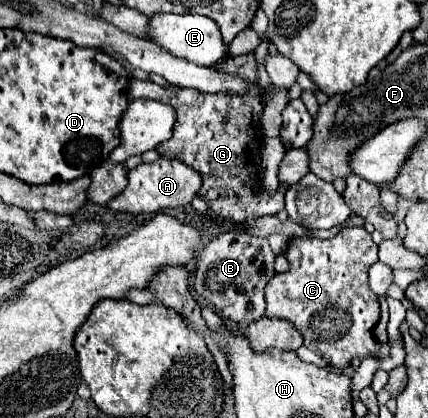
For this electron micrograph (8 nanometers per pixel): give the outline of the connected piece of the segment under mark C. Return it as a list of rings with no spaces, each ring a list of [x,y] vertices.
[[[362,226],[344,228],[330,240],[294,238],[290,240],[284,256],[288,258],[288,270],[284,274],[276,274],[266,286],[268,318],[282,318],[292,322],[294,328],[302,334],[304,346],[336,368],[346,368],[354,356],[389,356],[389,345],[376,342],[376,338],[372,336],[372,328],[380,320],[380,304],[378,296],[368,286],[368,268],[378,260],[378,246]]]

